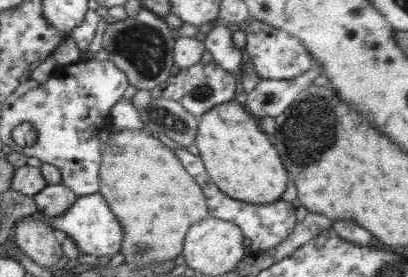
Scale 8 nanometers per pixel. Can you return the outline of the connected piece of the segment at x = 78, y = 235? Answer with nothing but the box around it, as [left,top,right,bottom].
[26,192,124,260]

